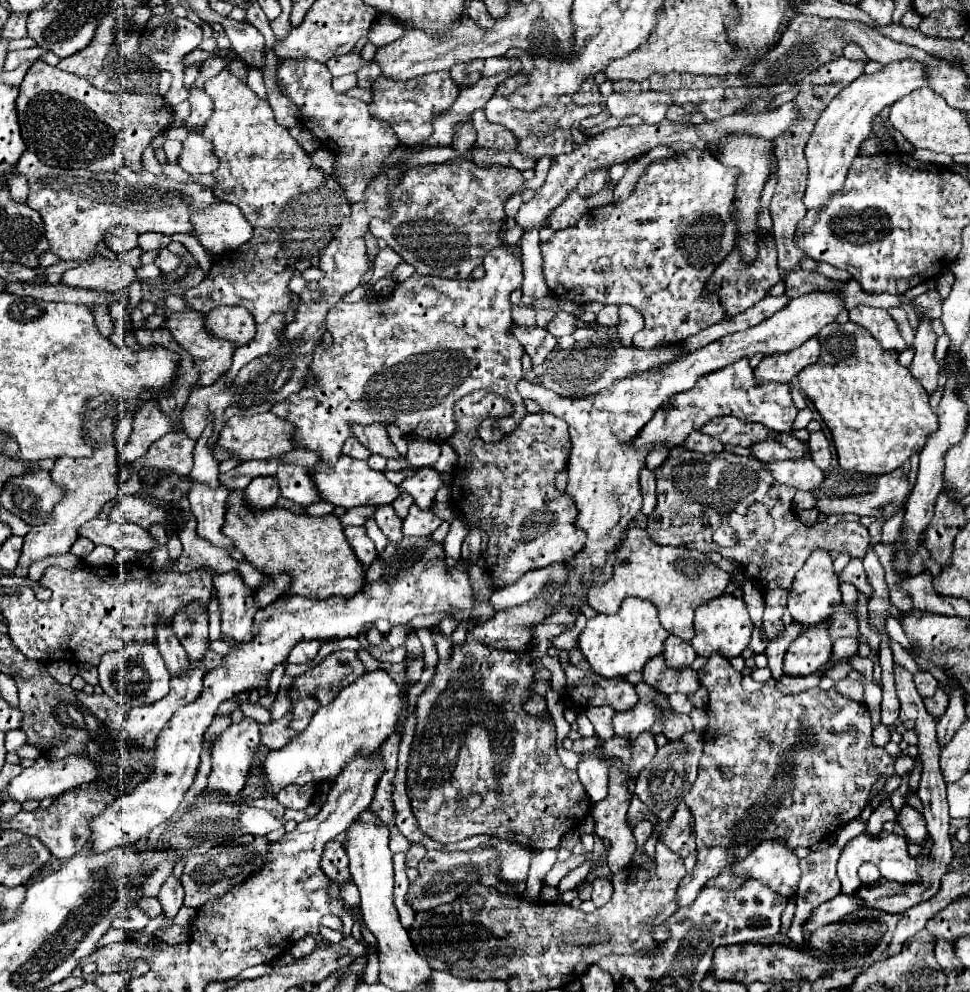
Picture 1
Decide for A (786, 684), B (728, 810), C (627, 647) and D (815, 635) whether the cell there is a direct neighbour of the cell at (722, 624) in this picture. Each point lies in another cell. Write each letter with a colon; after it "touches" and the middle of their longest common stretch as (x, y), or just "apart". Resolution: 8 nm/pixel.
A: apart
B: touches (721, 653)
C: apart
D: apart

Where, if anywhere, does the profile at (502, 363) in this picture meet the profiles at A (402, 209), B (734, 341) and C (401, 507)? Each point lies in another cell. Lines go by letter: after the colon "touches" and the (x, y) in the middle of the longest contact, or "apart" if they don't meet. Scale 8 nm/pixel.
A: touches (441, 277)
B: touches (517, 389)
C: apart

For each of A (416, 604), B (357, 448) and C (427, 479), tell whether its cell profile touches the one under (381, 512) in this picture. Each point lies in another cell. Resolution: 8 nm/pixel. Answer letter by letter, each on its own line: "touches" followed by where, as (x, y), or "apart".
A: touches (397, 540)
B: apart
C: apart

